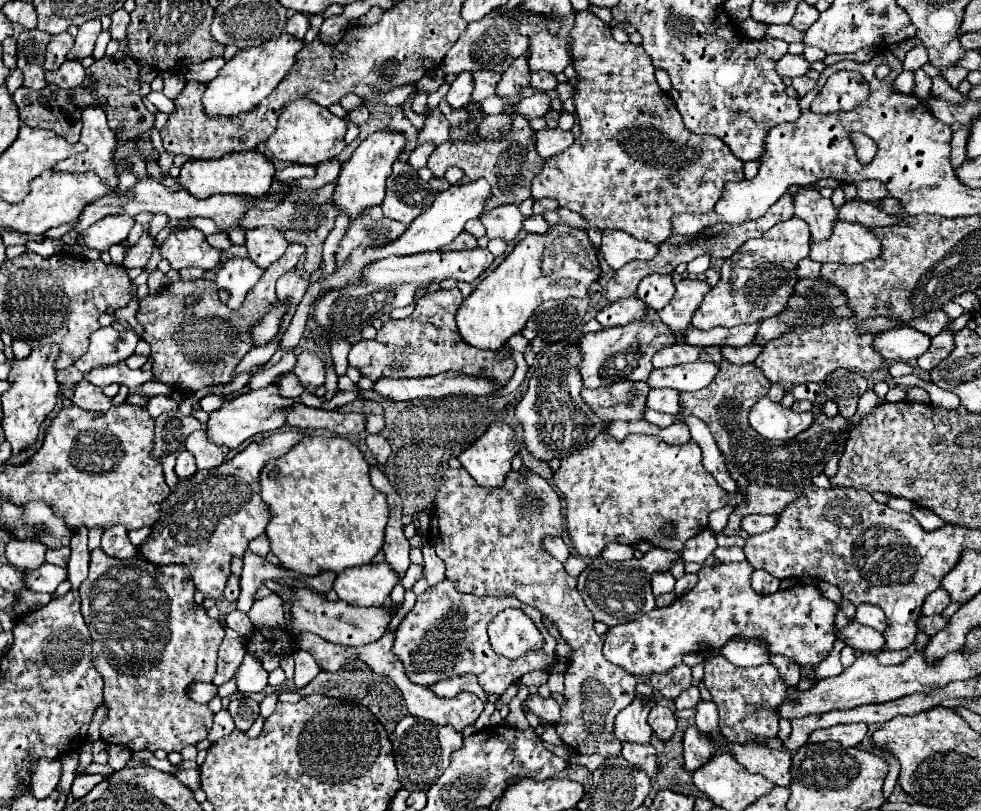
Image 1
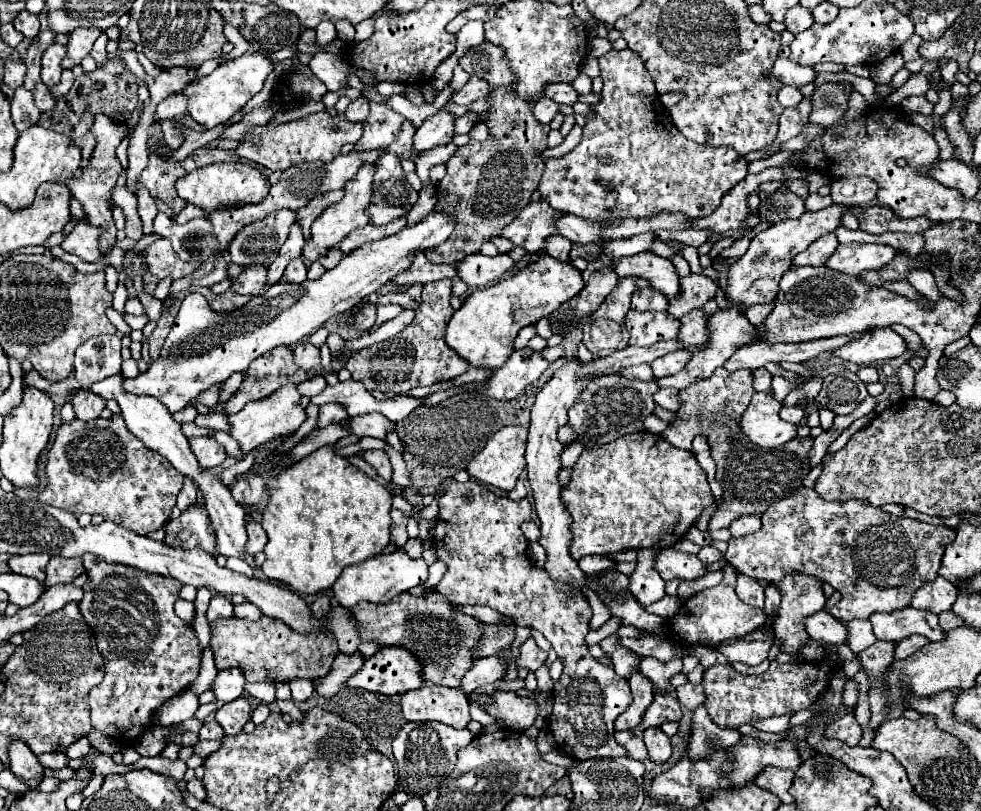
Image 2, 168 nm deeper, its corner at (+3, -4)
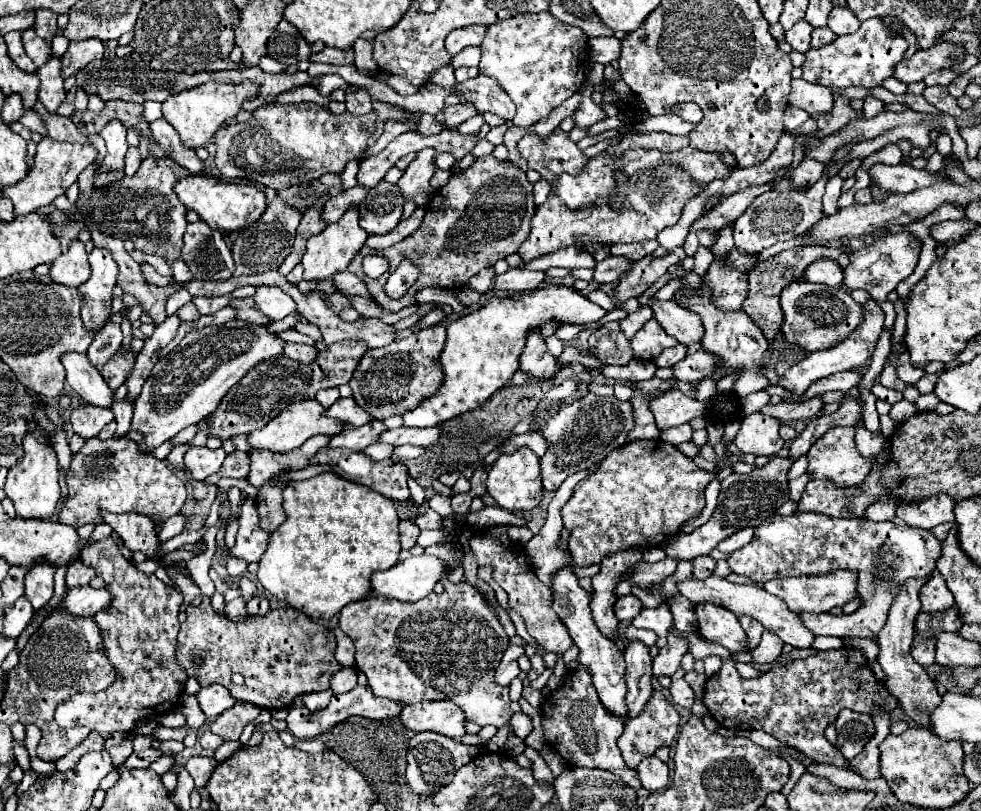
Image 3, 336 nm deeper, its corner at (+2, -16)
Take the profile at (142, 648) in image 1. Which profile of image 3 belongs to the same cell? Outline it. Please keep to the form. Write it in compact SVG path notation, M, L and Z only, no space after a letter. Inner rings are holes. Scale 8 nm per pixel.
M113 538L91 542L81 560L97 570L113 594L113 602L107 610L101 610L93 620L101 628L105 642L105 654L117 668L117 680L103 692L87 694L79 692L57 704L55 722L63 728L85 726L99 732L103 738L111 732L131 732L141 718L173 710L179 702L187 676L185 670L175 662L175 644L179 632L179 606L183 596L155 578L155 574L139 572L129 560L125 560L113 542Z

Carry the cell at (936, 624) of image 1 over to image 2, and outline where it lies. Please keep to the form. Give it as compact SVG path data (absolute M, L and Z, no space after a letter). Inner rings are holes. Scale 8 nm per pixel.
M944 612L944 614L940 614L940 628L942 630L952 630L952 628L956 628L956 626L962 626L962 620L954 614L954 612Z

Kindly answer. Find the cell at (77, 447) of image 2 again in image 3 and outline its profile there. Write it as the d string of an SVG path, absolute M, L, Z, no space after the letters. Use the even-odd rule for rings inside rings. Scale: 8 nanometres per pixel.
M89 438L85 442L85 446L81 448L81 452L73 456L71 468L69 468L65 480L67 480L67 486L69 486L69 494L67 494L67 500L61 508L61 512L59 512L59 520L63 524L73 526L73 528L79 528L79 526L89 524L89 522L99 524L101 522L101 516L99 516L101 508L115 512L115 514L139 512L139 514L145 514L151 520L155 520L157 526L159 526L169 516L179 514L179 510L181 510L181 506L187 498L187 490L185 490L183 480L163 460L157 460L151 454L139 452L137 444L129 438L117 438L117 440L109 438L105 442L99 440L99 438Z

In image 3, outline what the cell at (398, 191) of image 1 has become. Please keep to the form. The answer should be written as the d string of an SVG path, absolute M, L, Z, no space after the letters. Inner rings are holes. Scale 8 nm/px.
M379 182L369 196L359 204L361 228L369 234L391 232L403 214L403 196L397 186Z

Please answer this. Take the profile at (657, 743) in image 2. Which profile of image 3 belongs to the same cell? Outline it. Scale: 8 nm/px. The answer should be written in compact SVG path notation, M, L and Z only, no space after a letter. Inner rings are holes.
M649 756L649 758L645 758L635 770L637 770L637 778L639 778L639 782L641 782L641 786L643 786L645 790L657 792L657 790L667 788L669 768L667 768L667 764L663 764L659 758Z

